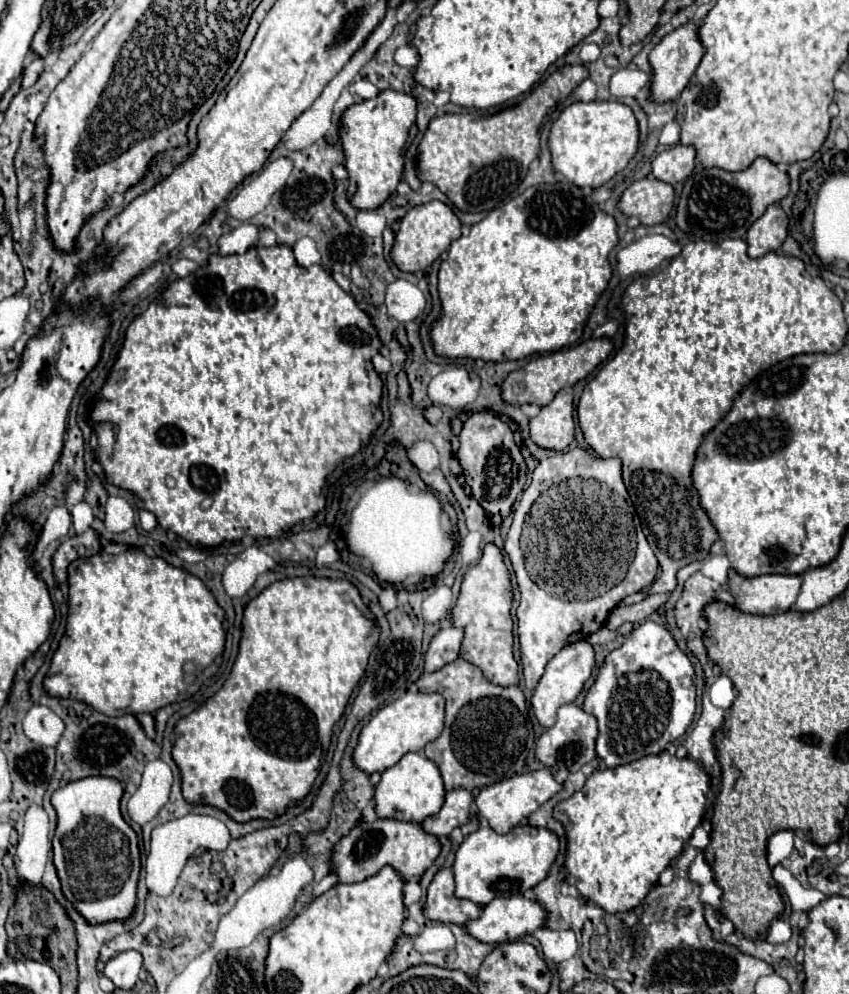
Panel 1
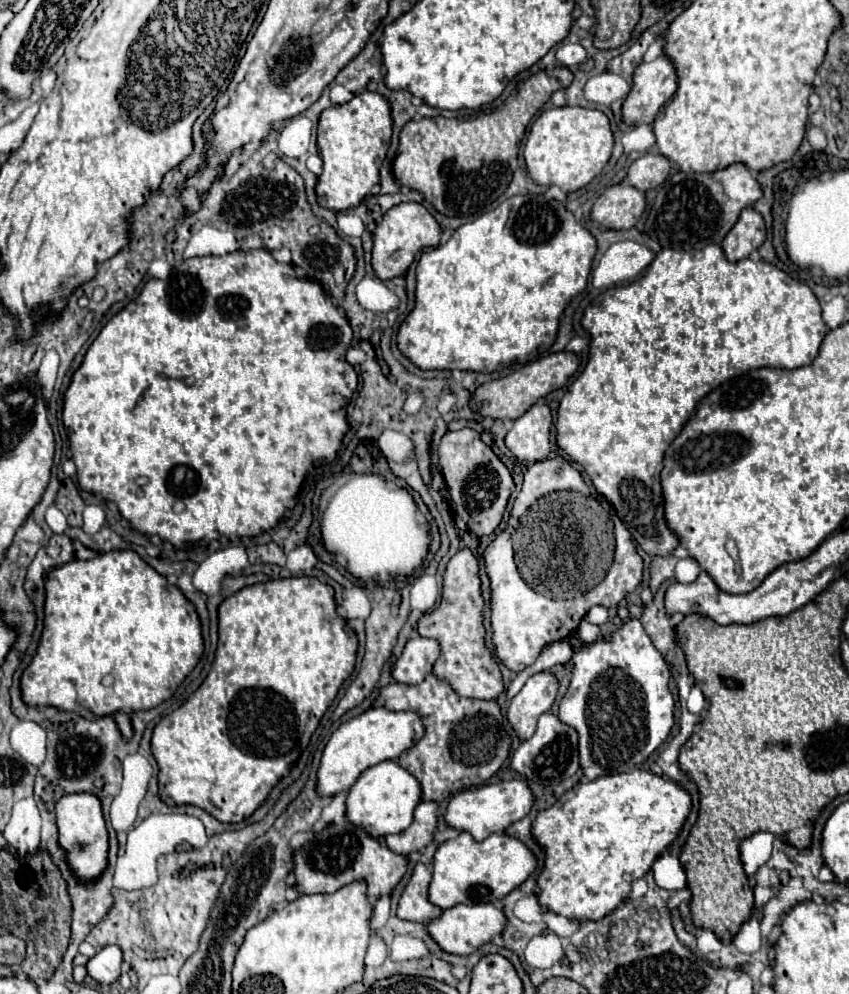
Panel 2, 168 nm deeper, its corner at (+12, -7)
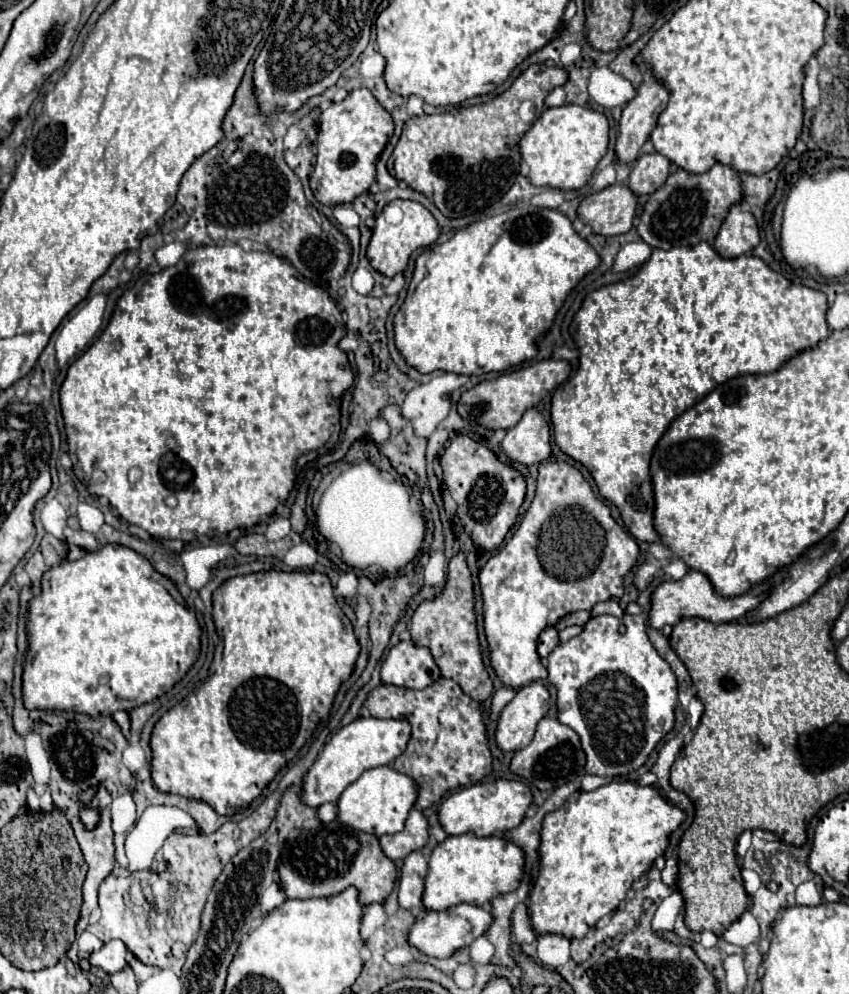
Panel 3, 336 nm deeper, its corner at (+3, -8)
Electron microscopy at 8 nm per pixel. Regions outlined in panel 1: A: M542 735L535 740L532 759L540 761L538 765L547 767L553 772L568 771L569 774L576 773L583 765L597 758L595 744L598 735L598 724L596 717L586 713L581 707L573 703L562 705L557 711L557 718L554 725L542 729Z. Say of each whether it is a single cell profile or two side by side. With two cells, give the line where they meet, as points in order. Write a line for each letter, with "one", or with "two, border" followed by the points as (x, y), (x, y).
A: one

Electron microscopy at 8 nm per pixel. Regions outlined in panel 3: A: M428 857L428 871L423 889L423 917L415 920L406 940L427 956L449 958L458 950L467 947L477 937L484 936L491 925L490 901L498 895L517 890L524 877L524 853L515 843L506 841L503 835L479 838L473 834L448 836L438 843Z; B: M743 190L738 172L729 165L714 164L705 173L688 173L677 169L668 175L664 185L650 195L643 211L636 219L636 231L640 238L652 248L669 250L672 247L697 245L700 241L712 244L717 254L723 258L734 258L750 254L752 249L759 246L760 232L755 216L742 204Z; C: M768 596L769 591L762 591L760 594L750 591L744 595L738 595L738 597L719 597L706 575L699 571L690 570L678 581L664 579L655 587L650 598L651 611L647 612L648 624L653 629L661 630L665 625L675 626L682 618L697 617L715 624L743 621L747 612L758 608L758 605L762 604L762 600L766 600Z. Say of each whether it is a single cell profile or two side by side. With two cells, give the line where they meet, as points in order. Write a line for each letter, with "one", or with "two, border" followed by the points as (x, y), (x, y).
A: two, border (488, 908), (468, 902), (459, 902), (443, 910), (425, 911)
B: two, border (741, 202), (736, 202), (726, 212), (714, 236), (713, 244)
C: one

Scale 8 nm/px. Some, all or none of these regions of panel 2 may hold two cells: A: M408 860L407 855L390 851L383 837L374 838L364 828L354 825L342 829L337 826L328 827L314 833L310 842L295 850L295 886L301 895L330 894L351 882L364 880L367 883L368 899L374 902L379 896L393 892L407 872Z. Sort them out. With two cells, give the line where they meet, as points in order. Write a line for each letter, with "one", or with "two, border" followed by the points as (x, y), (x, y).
A: one

